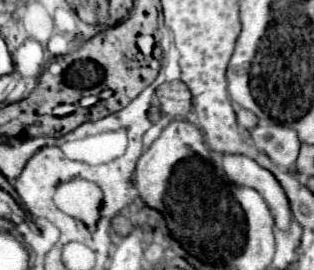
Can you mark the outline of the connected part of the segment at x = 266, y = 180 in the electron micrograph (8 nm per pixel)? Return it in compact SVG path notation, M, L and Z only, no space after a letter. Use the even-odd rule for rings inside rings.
M224 155L222 167L232 183L250 187L264 197L264 201L268 203L268 207L274 215L274 221L280 229L290 227L290 223L292 223L290 203L286 199L286 193L280 187L280 183L274 179L274 175L270 171L262 169L256 161L252 161L246 155Z

